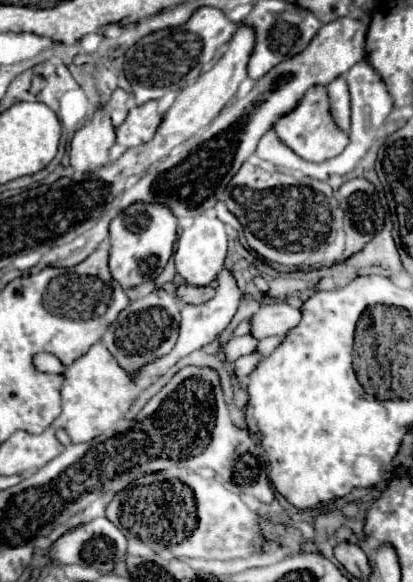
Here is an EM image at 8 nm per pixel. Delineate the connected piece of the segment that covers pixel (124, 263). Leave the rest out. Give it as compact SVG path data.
M130 204L110 222L110 272L122 288L140 286L164 270L176 242L176 224L178 218L166 204Z

